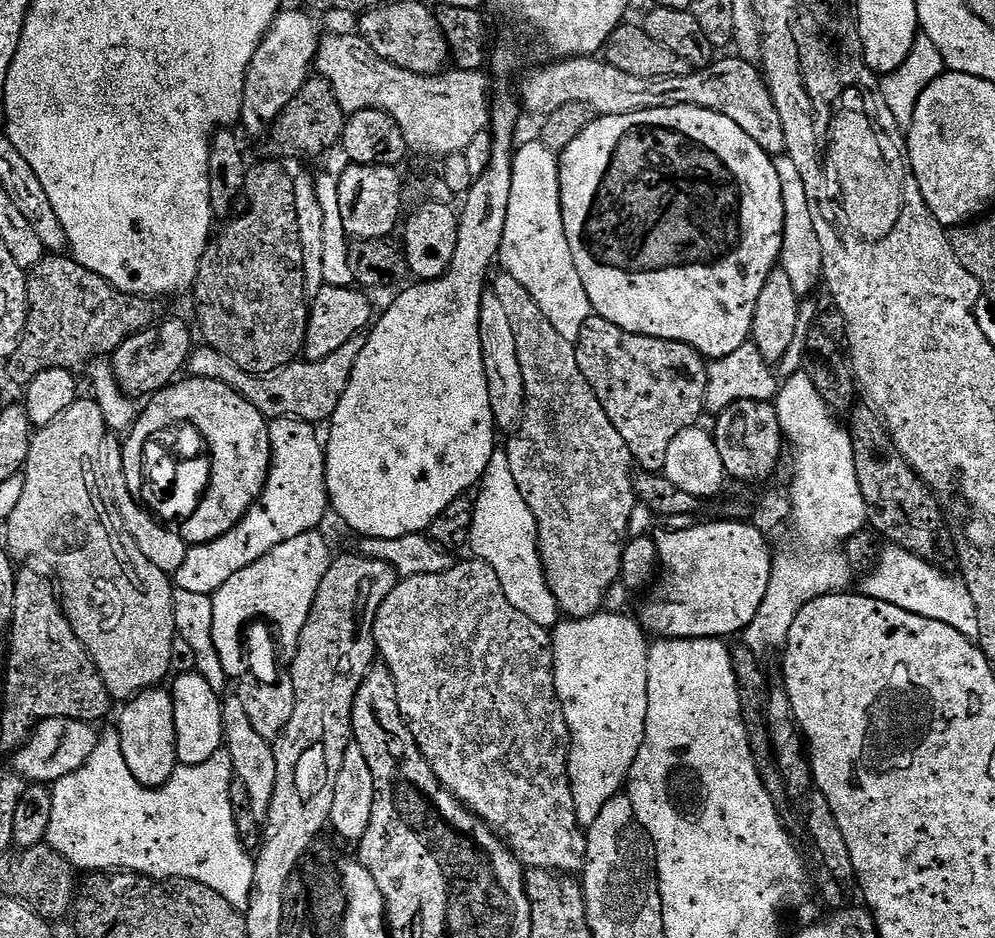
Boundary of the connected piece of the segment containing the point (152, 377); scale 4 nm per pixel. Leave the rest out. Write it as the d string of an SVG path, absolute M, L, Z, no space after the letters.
M163 320L126 338L126 342L122 342L116 351L111 353L112 369L118 378L121 390L128 396L151 398L154 393L167 388L185 371L188 357L192 355L194 347L192 332L184 320Z

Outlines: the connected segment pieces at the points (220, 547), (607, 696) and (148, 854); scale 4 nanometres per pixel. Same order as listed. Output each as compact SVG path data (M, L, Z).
M282 418L269 423L272 469L262 494L229 532L205 544L189 547L186 562L174 573L177 589L212 597L234 574L266 558L274 546L282 546L282 542L290 542L290 538L298 538L298 534L314 532L321 527L324 515L329 515L330 501L324 465L326 448L316 432L317 429L305 420Z
M497 450L490 458L488 468L483 474L475 493L474 522L468 535L471 555L486 563L498 574L502 582L502 591L514 610L522 610L530 622L552 630L552 652L555 654L555 690L563 708L568 732L571 734L571 746L568 754L568 777L572 783L575 810L582 826L587 826L602 814L602 806L610 798L621 795L628 783L628 775L633 762L637 760L638 750L645 740L646 710L649 708L649 650L650 640L639 619L624 614L610 614L608 610L587 616L586 619L562 620L562 609L556 599L548 574L544 570L544 557L540 555L540 535L534 514L514 482L514 473L510 471L507 451Z
M115 727L99 733L94 754L74 774L51 785L53 821L68 824L72 836L80 836L80 852L84 856L100 856L101 869L123 870L148 876L151 880L175 882L193 880L202 886L210 886L230 906L247 909L254 886L256 862L253 853L248 853L245 841L240 839L234 822L230 786L234 773L227 750L216 752L201 764L185 764L177 767L167 784L160 788L147 788L130 774L126 758L122 758L120 733Z

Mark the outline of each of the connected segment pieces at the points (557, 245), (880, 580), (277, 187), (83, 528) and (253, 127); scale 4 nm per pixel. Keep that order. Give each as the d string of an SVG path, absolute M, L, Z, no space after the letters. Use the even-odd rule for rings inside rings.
M532 138L522 144L515 149L512 158L514 182L510 186L510 207L506 210L506 230L502 234L498 264L503 271L522 282L522 286L526 286L530 298L538 302L538 308L542 310L542 314L546 314L546 318L550 318L550 324L558 330L558 334L574 342L582 334L582 326L586 326L594 313L590 298L586 294L586 286L582 286L578 266L574 266L570 242L566 242L560 205L560 162L557 153L549 150L539 138Z
M888 546L883 549L877 568L863 577L862 592L878 602L890 602L890 606L898 606L898 610L906 610L934 622L946 622L946 626L954 626L954 630L963 636L979 637L978 610L974 610L970 590L959 575L943 576L940 572L943 571L937 565L901 548Z
M268 160L265 164L253 163L246 174L244 183L243 199L248 199L248 209L240 217L229 219L223 226L224 233L220 237L217 235L214 242L209 243L204 252L202 262L198 266L198 274L194 285L196 292L196 316L200 319L200 332L204 335L203 343L209 348L218 350L218 354L226 354L234 366L246 370L255 376L265 376L271 372L276 372L280 368L285 368L287 364L297 363L301 359L308 333L308 314L310 311L310 297L308 287L304 284L304 267L302 266L302 242L298 238L298 214L294 210L294 176L288 173L280 164Z
M79 403L70 406L70 410L54 418L50 426L35 429L22 473L22 498L6 521L6 547L13 561L32 562L37 556L56 571L58 592L74 634L78 634L88 651L92 667L98 670L113 701L127 702L146 690L161 687L165 683L163 680L169 679L172 647L178 644L174 584L169 573L148 564L144 555L135 551L126 539L102 487L101 456L106 448L104 419L98 410L82 408Z
M280 11L248 67L239 123L244 124L245 130L252 136L260 136L263 132L265 135L271 129L288 103L296 97L298 90L302 90L304 83L309 80L310 69L316 63L322 32L316 29L307 11L299 11Z

